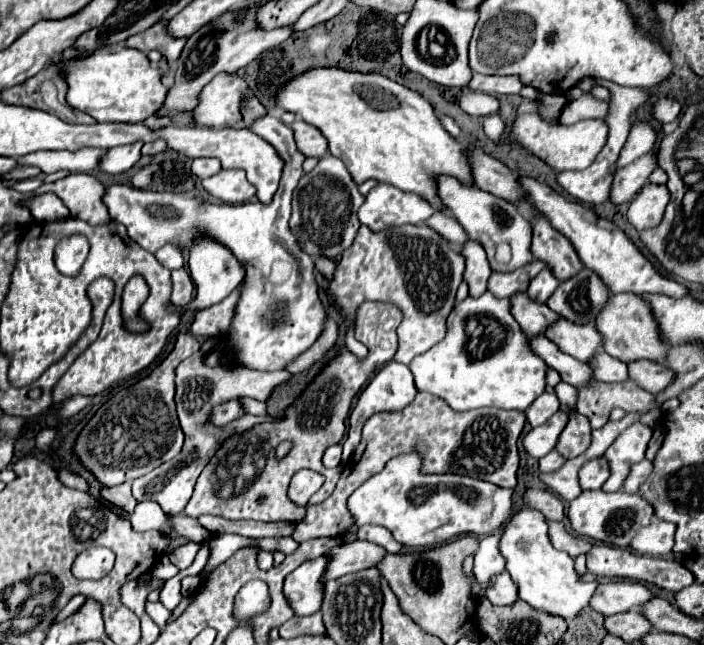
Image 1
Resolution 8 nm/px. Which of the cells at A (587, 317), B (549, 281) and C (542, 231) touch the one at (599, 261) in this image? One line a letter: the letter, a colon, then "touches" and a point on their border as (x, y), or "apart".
A: touches (599, 277)
B: apart
C: touches (566, 237)

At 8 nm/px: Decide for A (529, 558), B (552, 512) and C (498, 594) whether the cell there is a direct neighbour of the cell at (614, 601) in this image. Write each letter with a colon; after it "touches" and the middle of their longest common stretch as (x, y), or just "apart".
A: touches (593, 595)
B: apart
C: apart

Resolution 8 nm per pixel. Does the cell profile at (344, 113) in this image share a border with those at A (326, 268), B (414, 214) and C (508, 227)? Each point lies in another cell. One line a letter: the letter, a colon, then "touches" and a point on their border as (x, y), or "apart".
A: apart
B: touches (409, 191)
C: touches (452, 177)

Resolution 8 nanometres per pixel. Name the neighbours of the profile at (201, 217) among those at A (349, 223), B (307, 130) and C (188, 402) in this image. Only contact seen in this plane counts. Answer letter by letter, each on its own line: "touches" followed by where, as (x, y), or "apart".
A: touches (289, 219)
B: touches (295, 141)
C: touches (239, 367)

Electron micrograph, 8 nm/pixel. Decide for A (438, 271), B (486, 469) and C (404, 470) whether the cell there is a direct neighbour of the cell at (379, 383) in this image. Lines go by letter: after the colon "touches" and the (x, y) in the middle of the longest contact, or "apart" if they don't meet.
A: touches (400, 362)
B: touches (390, 412)
C: apart

